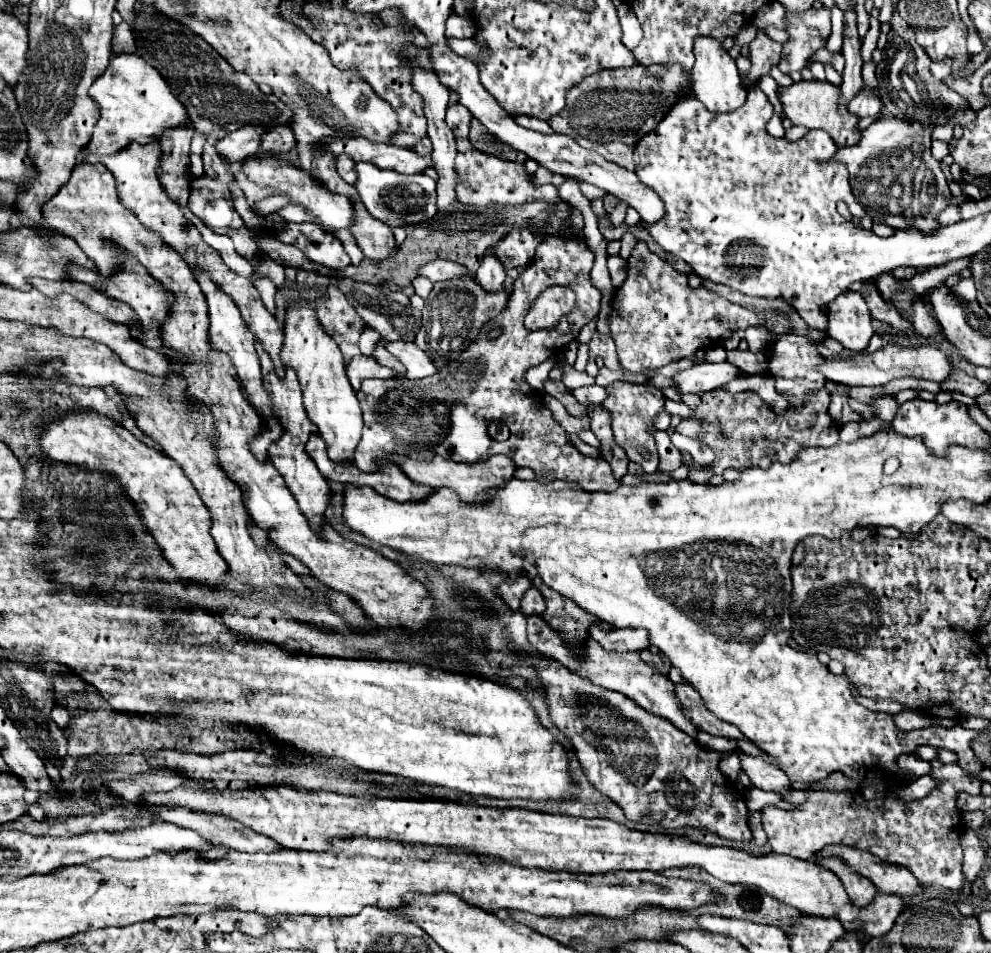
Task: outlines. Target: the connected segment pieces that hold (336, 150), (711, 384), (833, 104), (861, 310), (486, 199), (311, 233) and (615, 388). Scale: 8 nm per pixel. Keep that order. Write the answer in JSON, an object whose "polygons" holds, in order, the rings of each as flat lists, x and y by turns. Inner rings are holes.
{"polygons":[[[326,138,326,150,330,150,334,156,346,154,354,158,354,162,368,162,378,168,388,168,402,174,418,174,424,168,434,166,430,156,418,156,414,150,398,148,392,144,366,142,366,138,342,138,334,142]],[[730,362,720,364,696,364,692,368,680,370,672,376,676,390,682,394,700,394,720,388,722,384,736,378,738,368]],[[800,80,800,82,794,82,792,86,778,88,782,112,792,124,826,130,838,146,852,146,860,140,860,132,856,130,858,118,852,116,846,110,846,106,838,106,838,96,840,96,838,86,830,82,818,82,818,80]],[[846,290,834,302,826,304,828,336,842,342,844,348,864,350,872,338,872,316,860,292]],[[460,150,456,156,456,172,458,172,458,186,456,194,458,200,466,206,488,206,488,204,526,204,526,202,546,202,558,204,564,202,558,194,556,186,534,186,534,174,528,174,524,166,498,160,494,156,482,154,478,150]],[[288,222,280,234,278,232,272,234,282,242,290,242,298,250,302,250,306,258,310,258,314,264,322,264,334,270,346,268,350,264,350,258,344,252,340,240,312,222,304,222,304,224]],[[614,382,608,386,608,398,602,404,612,414,612,428,614,428,616,442,626,450,632,462,644,468,646,474,654,474,658,470,658,450,656,450,656,442,654,442,650,428,654,424,654,416,664,408,662,392,656,388,648,388,648,386]]]}

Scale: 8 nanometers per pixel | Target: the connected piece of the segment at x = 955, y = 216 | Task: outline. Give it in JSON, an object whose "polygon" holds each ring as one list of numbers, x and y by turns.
{"polygon":[[948,206,946,210,942,210,940,212,940,218,938,218,944,226,948,226,948,224,956,224,956,222,960,222,962,218,960,218,960,212,958,212,958,206]]}

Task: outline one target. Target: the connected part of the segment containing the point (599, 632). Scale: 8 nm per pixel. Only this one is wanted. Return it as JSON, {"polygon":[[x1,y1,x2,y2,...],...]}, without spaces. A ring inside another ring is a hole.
{"polygon":[[594,622,588,630,588,634,602,644,606,650,644,650,650,646,646,630,632,630,632,628,602,628,598,622]]}

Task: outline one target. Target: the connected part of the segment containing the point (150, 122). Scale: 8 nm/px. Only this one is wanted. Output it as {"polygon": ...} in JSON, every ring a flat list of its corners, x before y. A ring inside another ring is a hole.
{"polygon":[[136,52,112,54,106,72,94,80,88,94,100,108,100,118,88,146,88,152,94,154,114,154,132,140,148,144,154,138,160,138,166,128,190,124,186,108,172,96,168,82]]}

